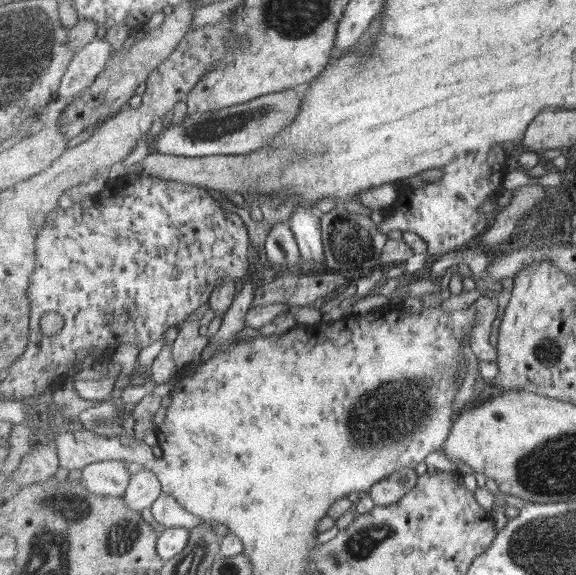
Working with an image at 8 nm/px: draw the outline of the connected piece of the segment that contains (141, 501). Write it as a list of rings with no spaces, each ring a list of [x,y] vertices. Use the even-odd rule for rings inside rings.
[[[141,469],[131,476],[130,481],[123,499],[125,499],[125,504],[134,512],[151,507],[162,494],[161,480],[149,470]]]

